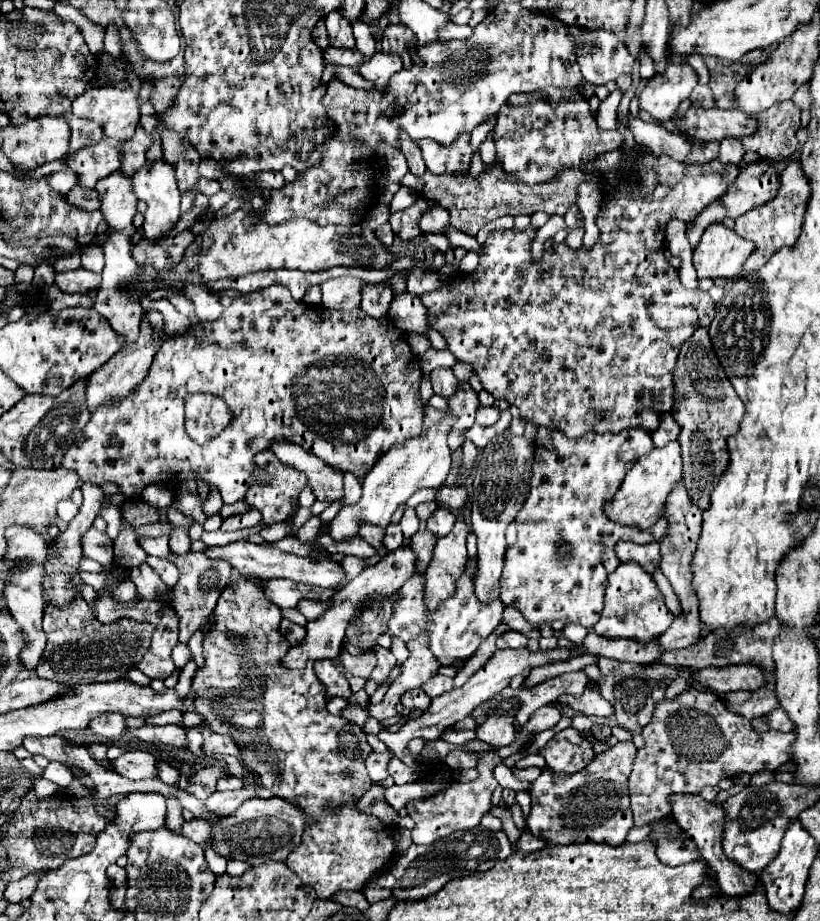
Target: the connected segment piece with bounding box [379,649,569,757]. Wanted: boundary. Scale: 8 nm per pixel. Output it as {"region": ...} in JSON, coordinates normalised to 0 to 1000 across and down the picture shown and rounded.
{"region":[[[606,705],[601,709],[601,713],[594,718],[594,722],[587,724],[565,746],[550,748],[543,755],[530,757],[526,761],[526,765],[523,765],[523,772],[518,772],[509,781],[499,781],[484,794],[472,794],[472,792],[462,794],[462,802],[472,809],[474,815],[479,815],[482,820],[489,822],[491,820],[491,813],[496,811],[496,807],[501,802],[513,800],[513,802],[521,802],[521,805],[530,805],[538,798],[538,794],[543,794],[545,789],[552,789],[557,783],[562,783],[570,776],[574,776],[582,768],[587,768],[589,763],[594,763],[599,757],[609,755],[611,748],[616,748],[628,733],[638,731],[640,726],[650,726],[650,724],[657,724],[657,722],[662,722],[667,718],[682,718],[682,716],[694,716],[694,709],[691,707],[684,707],[684,705],[674,705],[674,707],[667,707],[667,709],[660,709],[660,707],[648,709],[643,705]]]}

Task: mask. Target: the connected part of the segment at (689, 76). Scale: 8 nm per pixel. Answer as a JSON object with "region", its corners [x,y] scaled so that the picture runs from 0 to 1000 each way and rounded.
{"region":[[[816,68],[809,79],[801,79],[779,105],[779,116],[796,125],[799,131],[816,131],[828,112],[843,103],[850,92],[850,79],[840,68]]]}

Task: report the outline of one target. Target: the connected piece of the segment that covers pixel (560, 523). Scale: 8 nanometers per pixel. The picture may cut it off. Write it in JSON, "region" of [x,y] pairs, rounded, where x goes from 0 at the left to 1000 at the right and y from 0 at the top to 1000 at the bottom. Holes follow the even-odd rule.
{"region":[[[657,464],[652,474],[652,501],[650,501],[650,516],[648,516],[648,531],[638,553],[630,559],[630,590],[618,596],[616,600],[616,616],[611,624],[611,653],[616,657],[630,659],[638,670],[660,681],[662,676],[687,674],[687,676],[709,676],[712,681],[723,682],[730,674],[737,657],[738,635],[740,635],[740,620],[733,611],[733,600],[738,594],[748,596],[752,587],[774,587],[774,590],[791,590],[806,587],[811,577],[811,564],[804,564],[791,574],[762,572],[752,570],[750,566],[738,564],[735,550],[745,537],[755,531],[762,514],[777,501],[777,492],[796,490],[794,472],[787,466],[767,466],[752,472],[728,472],[716,470],[706,477],[694,477],[684,472],[684,468],[674,468],[670,464]],[[694,590],[696,605],[679,607],[677,592]]]}

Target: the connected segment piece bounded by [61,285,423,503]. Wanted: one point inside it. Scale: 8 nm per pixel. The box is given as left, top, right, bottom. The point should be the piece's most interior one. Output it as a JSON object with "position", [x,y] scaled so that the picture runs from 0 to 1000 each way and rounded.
{"position":[322,387]}

